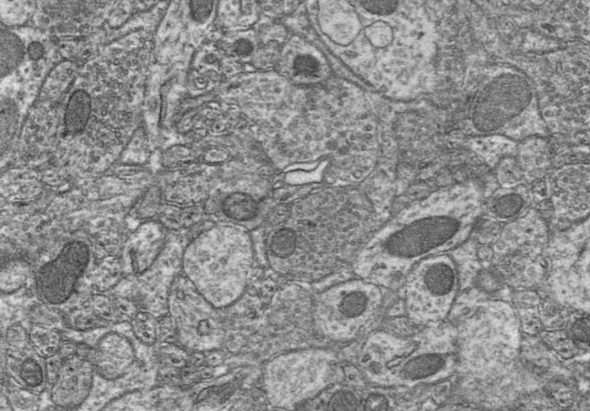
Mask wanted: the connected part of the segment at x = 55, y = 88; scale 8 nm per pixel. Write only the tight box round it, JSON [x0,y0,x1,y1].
[39,59,80,103]

